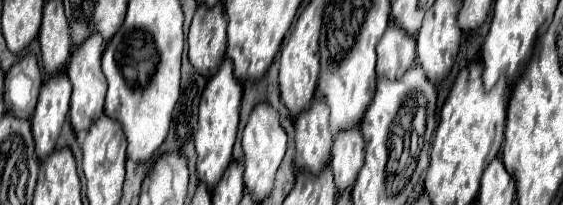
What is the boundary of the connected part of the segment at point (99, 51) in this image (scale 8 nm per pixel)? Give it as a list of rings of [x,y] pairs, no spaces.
[[[97,33],[91,35],[83,45],[79,45],[73,55],[71,61],[67,65],[67,77],[73,85],[73,95],[71,95],[71,109],[69,109],[69,117],[71,117],[71,125],[75,131],[87,131],[101,115],[103,115],[103,103],[105,103],[105,91],[107,91],[107,79],[101,71],[101,55],[103,55],[103,37],[99,37]]]

